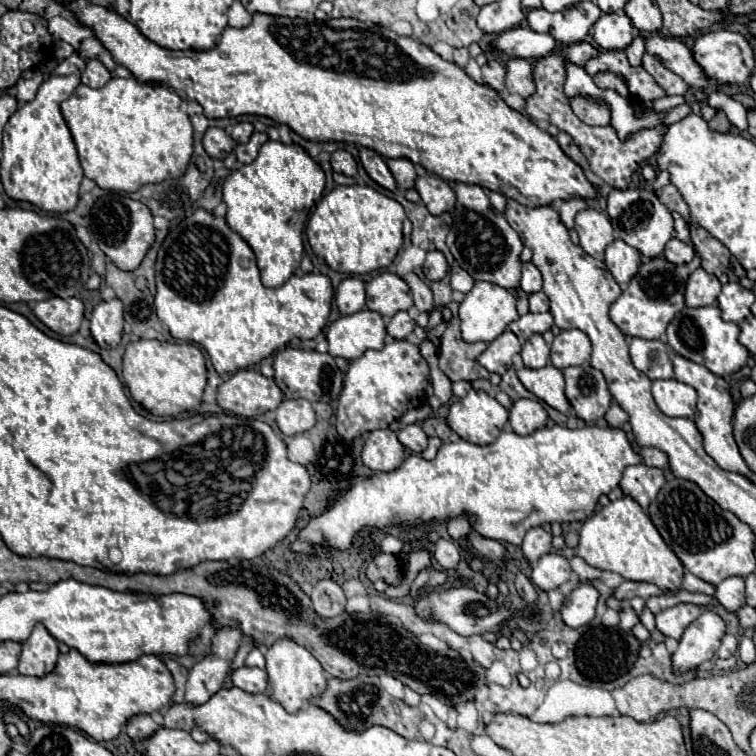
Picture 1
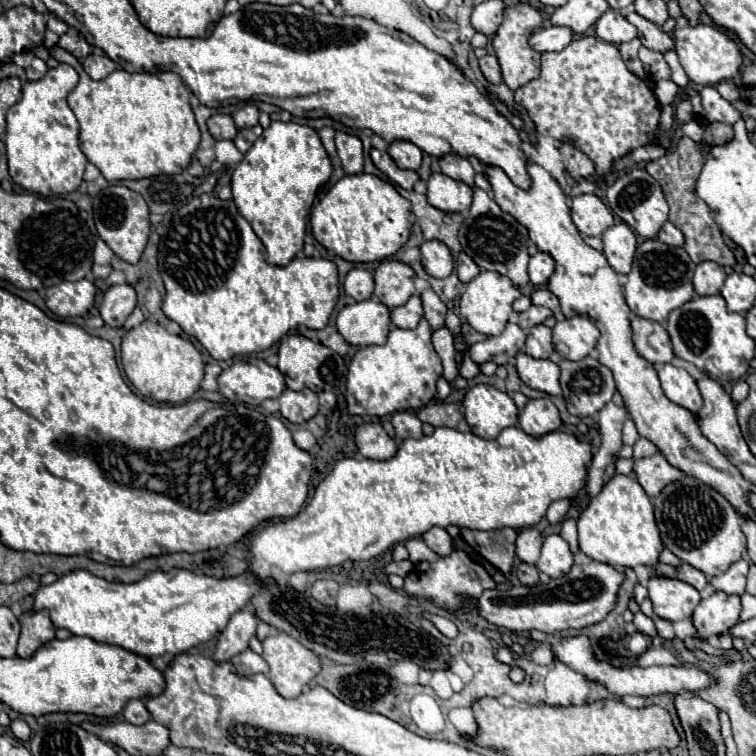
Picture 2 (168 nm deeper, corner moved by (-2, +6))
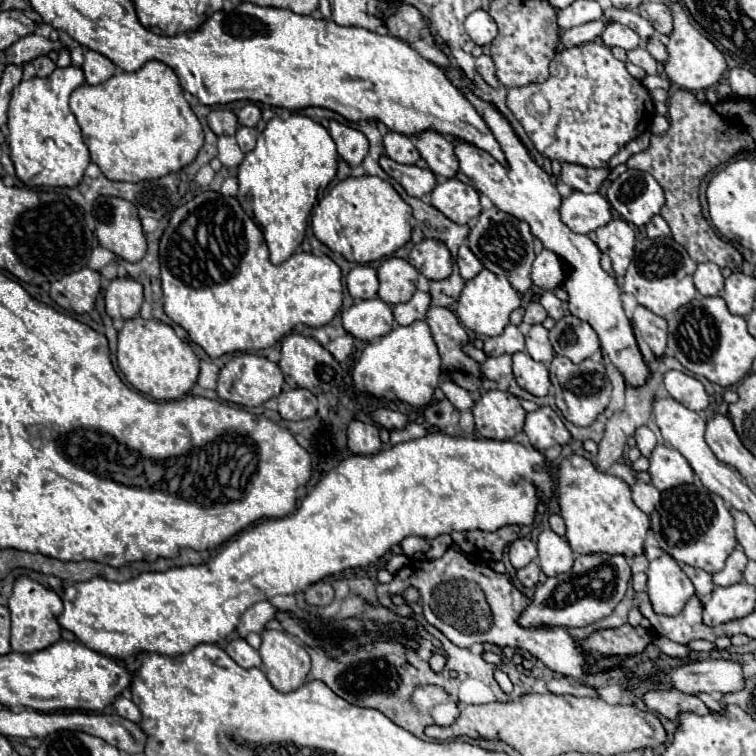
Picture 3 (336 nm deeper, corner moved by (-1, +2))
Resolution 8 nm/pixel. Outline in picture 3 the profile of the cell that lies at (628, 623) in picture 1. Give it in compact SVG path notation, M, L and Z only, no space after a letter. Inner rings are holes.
M654 637L654 643L660 647L662 653L666 653L670 657L682 657L684 659L684 657L690 655L690 647L680 645L680 643L674 643L674 641L666 639L666 637Z

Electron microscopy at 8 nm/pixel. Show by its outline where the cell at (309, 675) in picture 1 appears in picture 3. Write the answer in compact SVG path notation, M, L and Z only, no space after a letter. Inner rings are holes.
M262 631L262 671L268 681L282 693L290 689L298 689L306 683L306 675L310 671L310 655L296 639L284 631Z

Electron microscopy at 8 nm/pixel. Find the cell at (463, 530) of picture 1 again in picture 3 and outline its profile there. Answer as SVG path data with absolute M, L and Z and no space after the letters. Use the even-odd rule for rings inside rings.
M438 535L430 541L430 549L426 551L428 559L438 559L442 557L442 553L452 545L452 537L450 535Z

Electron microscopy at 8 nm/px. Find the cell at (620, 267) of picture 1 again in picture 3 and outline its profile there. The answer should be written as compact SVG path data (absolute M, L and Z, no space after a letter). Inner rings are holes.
M612 219L596 229L596 245L612 259L616 275L624 275L634 257L634 227L624 219Z

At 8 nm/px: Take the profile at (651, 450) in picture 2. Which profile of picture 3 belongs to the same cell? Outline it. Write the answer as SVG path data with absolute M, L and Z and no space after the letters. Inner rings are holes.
M642 427L642 429L636 431L634 437L636 437L636 443L638 443L640 453L644 457L648 457L654 451L654 447L656 447L656 435L654 435L654 431L648 429L648 427Z

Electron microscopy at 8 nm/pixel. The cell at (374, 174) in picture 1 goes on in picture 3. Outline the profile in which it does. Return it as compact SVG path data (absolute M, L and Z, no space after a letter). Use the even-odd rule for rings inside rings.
M386 155L380 157L380 165L412 197L422 197L436 187L436 175L430 169L420 169L416 165L400 165L396 161L390 161L390 157Z

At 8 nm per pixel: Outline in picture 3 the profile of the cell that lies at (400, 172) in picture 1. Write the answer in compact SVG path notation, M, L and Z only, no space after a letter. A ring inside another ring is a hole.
M388 131L384 135L384 149L386 149L386 155L390 159L394 159L396 163L412 165L420 159L420 153L418 153L416 145L412 143L412 137L396 133L396 131Z

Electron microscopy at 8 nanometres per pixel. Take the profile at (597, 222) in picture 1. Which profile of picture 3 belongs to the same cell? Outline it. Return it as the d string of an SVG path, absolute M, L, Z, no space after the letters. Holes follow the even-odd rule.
M572 191L560 205L562 221L576 233L590 233L612 219L610 203L600 193Z

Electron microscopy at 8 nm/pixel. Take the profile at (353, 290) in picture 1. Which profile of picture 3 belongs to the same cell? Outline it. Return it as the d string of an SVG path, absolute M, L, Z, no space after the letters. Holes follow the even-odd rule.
M358 265L354 267L346 277L348 291L354 299L370 299L378 293L378 277L376 269L370 265Z

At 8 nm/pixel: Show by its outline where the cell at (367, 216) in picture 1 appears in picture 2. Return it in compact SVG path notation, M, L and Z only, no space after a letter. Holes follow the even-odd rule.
M357 173L339 179L311 211L313 237L351 263L383 261L399 251L409 239L411 203L397 189L377 175Z

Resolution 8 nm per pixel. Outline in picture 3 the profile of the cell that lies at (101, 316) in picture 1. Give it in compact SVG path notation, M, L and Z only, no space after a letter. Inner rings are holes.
M116 277L110 281L104 299L106 299L106 313L112 319L132 319L140 313L144 289L132 277Z

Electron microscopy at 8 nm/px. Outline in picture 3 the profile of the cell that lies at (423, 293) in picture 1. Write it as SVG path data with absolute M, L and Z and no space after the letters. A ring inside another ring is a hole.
M430 307L426 323L432 329L432 337L442 357L442 375L462 389L478 395L484 375L480 371L480 363L462 351L470 339L456 315L446 307Z

